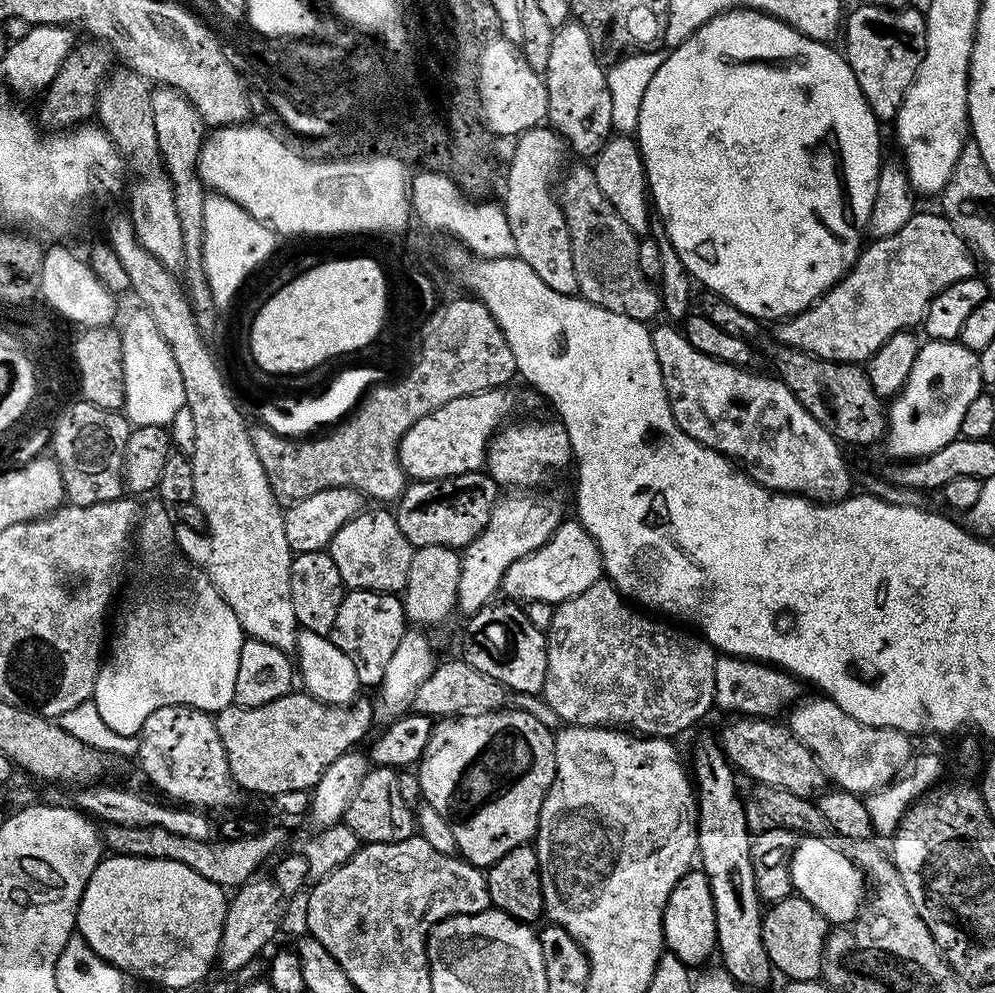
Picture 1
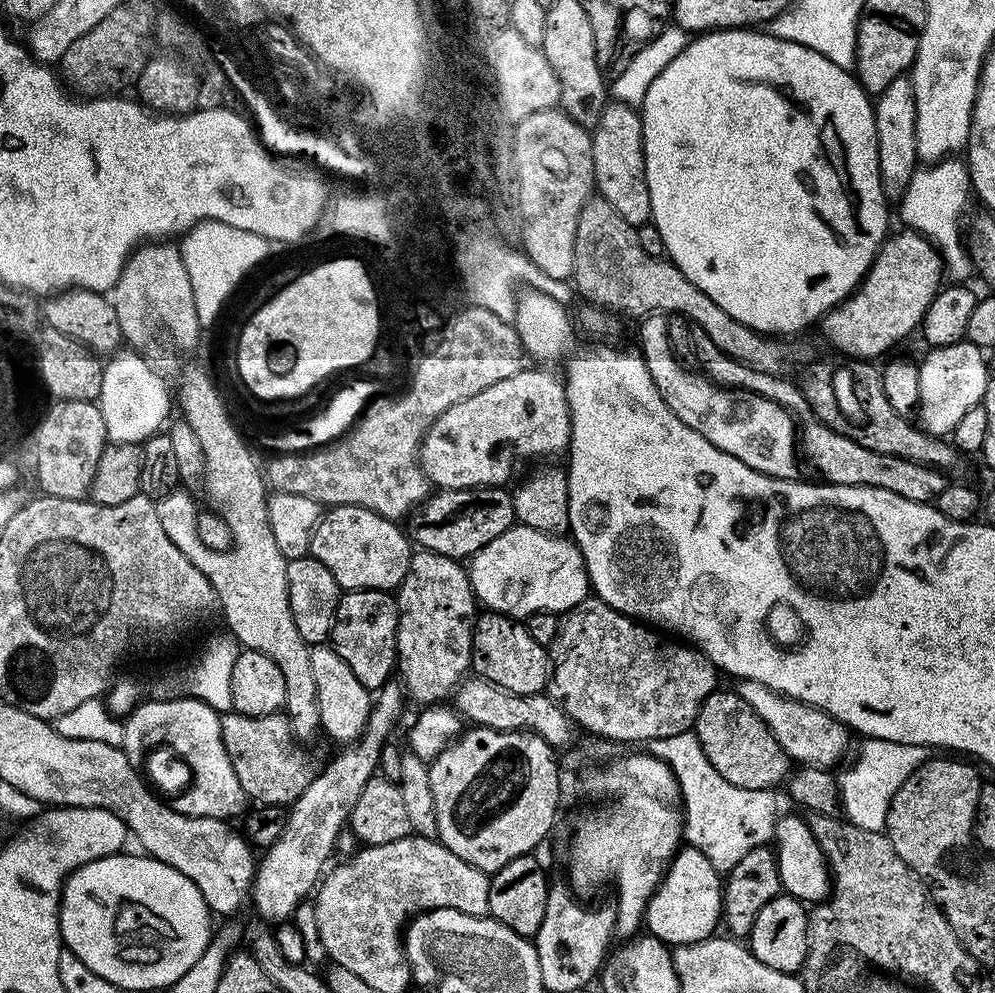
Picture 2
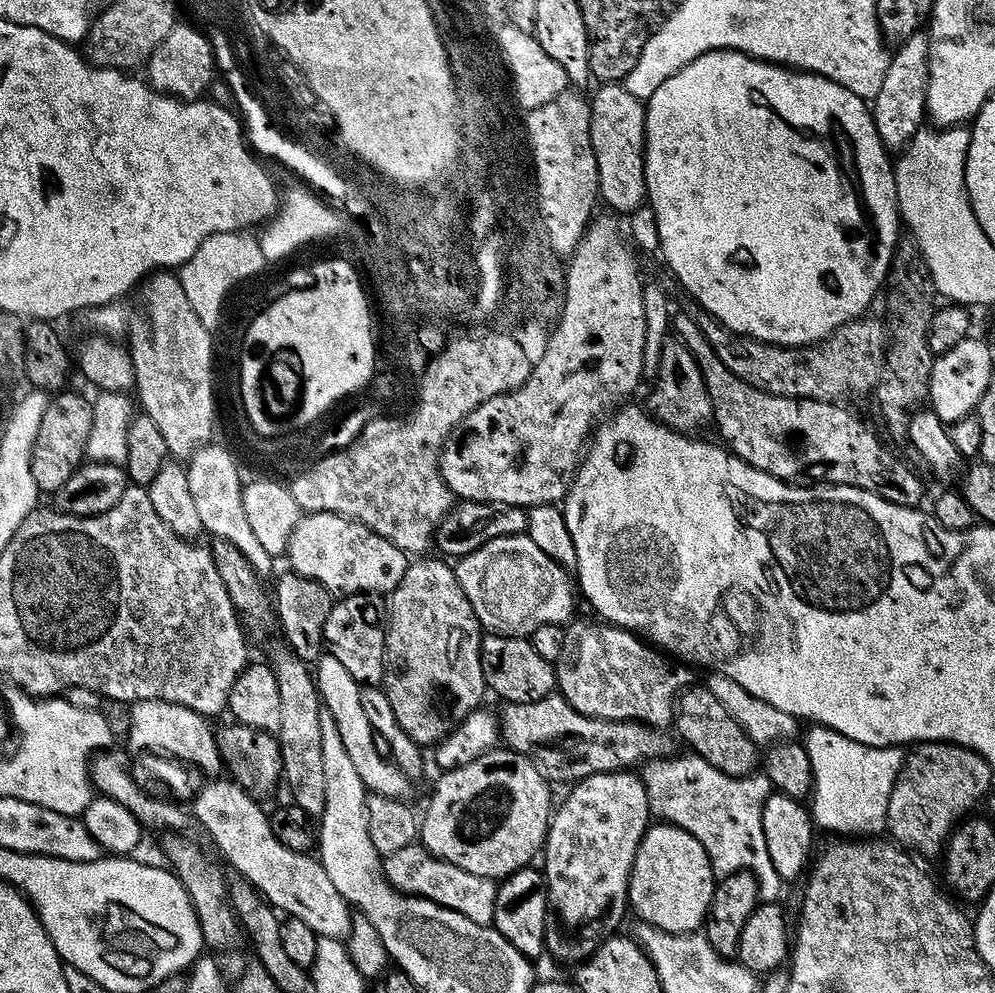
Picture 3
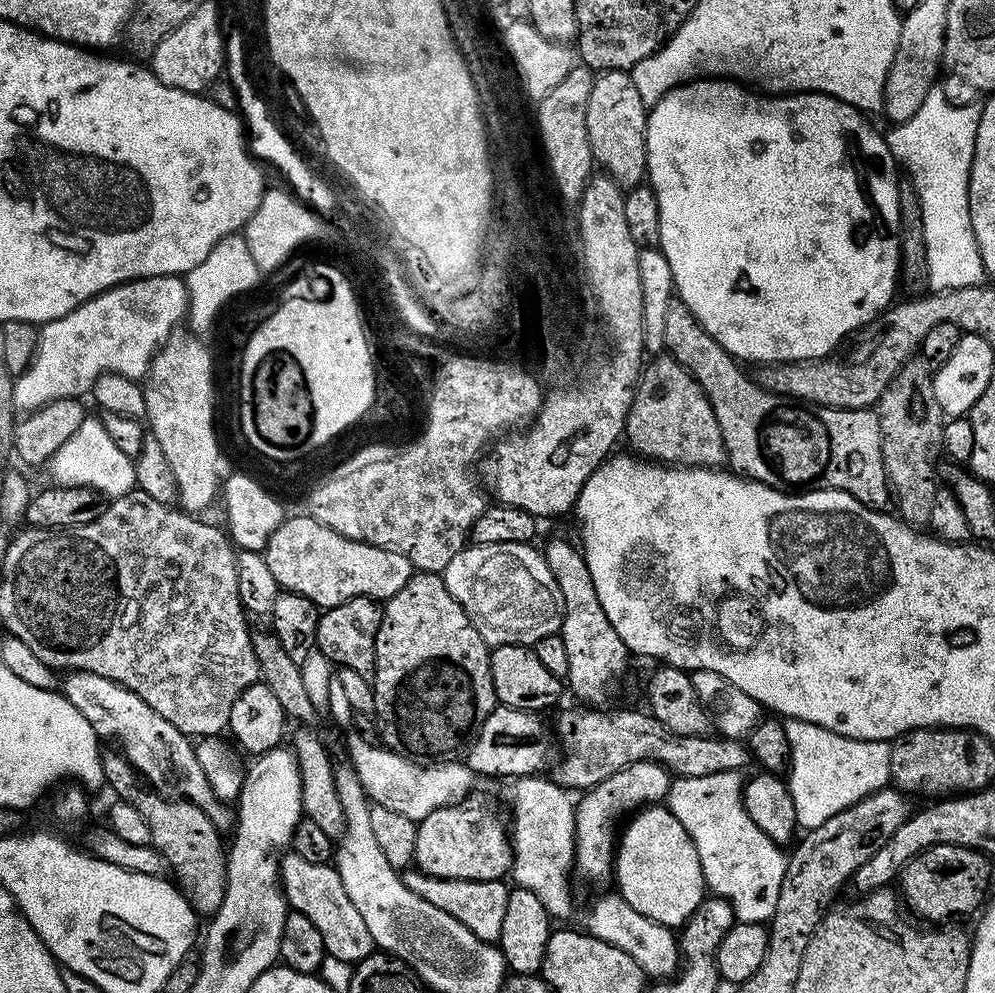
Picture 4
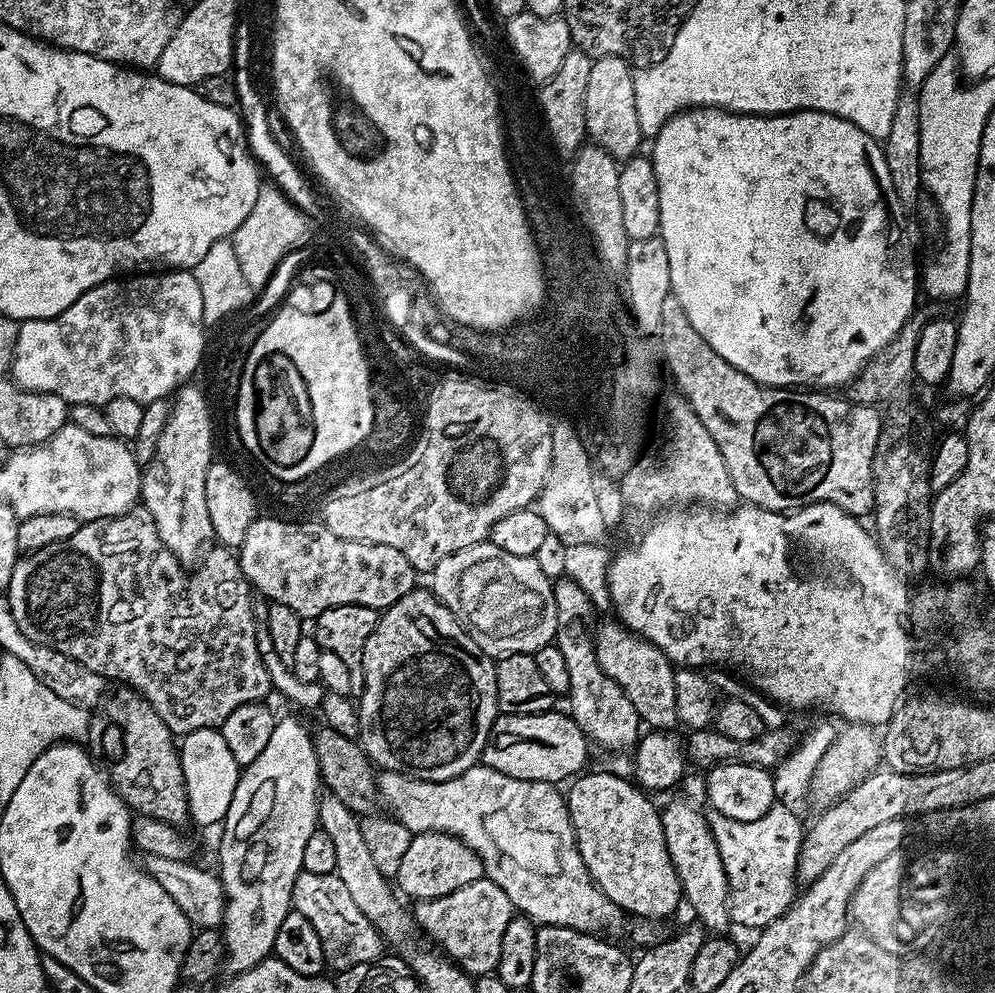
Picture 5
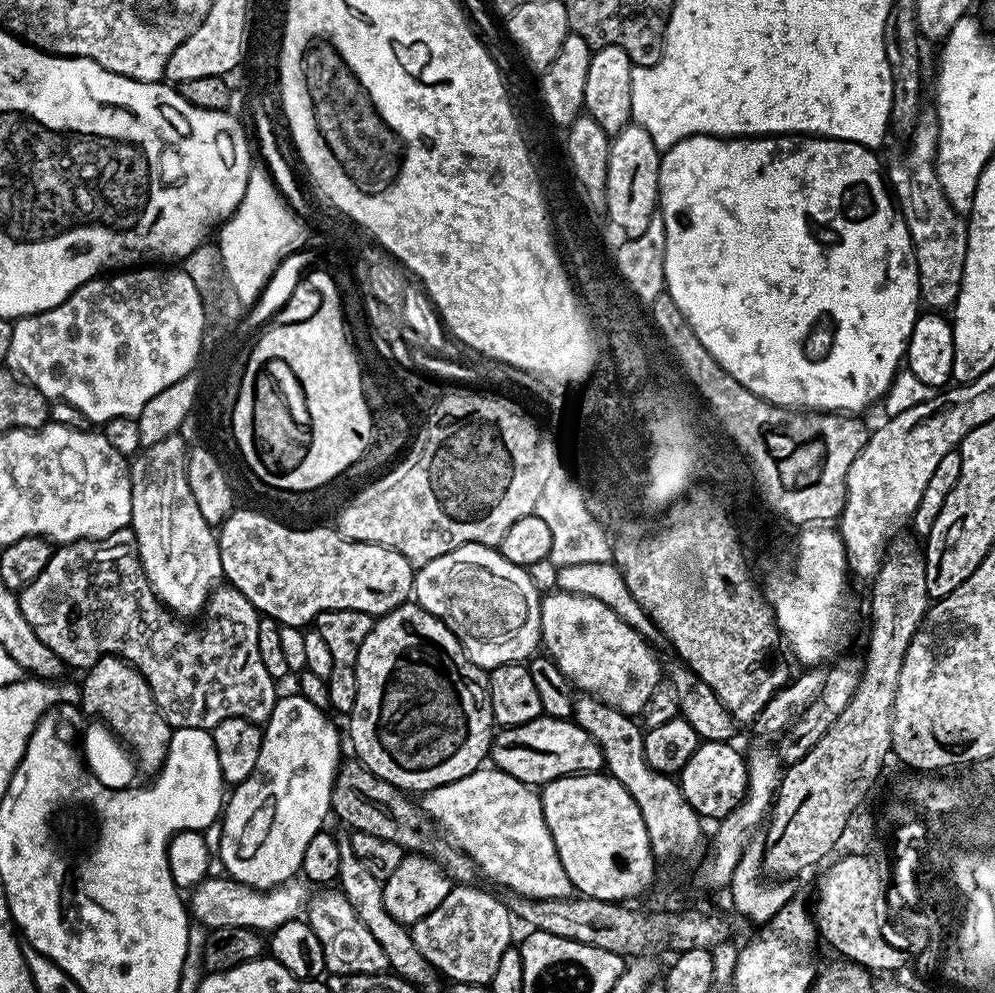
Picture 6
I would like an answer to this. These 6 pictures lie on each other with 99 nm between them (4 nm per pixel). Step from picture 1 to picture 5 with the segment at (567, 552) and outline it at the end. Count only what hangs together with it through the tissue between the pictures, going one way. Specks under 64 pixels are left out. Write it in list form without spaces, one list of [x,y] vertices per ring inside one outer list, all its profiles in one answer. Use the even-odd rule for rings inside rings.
[[[491,542],[475,544],[450,558],[442,558],[430,573],[430,590],[443,604],[460,619],[464,629],[487,656],[499,658],[527,652],[535,654],[538,649],[553,643],[556,639],[556,603],[553,581],[542,572],[535,556],[506,554]]]

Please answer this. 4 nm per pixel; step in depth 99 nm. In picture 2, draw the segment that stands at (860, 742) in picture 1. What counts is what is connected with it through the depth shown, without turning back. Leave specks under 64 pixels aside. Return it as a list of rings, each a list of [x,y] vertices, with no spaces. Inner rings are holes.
[[[753,680],[739,681],[734,691],[754,710],[774,734],[775,740],[782,746],[789,759],[801,765],[832,768],[844,756],[848,748],[849,729],[833,716],[818,707],[812,707],[801,700],[780,696],[776,691],[766,688]]]

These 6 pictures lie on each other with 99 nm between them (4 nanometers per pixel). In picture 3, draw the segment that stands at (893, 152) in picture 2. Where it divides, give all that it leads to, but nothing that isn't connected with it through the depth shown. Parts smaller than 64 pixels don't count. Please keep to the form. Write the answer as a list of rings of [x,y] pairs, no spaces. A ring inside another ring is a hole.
[[[927,35],[911,36],[897,48],[900,49],[891,53],[886,78],[882,78],[882,86],[878,89],[878,94],[870,101],[878,138],[889,150],[902,150],[915,138],[916,133],[921,131],[922,125],[925,123],[928,110],[926,102],[926,90],[928,89]]]

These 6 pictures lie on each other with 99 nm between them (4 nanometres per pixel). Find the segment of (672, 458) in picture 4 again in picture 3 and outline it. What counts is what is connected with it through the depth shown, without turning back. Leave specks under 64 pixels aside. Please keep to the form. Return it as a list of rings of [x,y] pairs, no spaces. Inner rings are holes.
[[[675,334],[665,336],[662,350],[658,354],[658,370],[654,373],[652,393],[648,396],[646,408],[660,423],[673,428],[676,432],[696,434],[699,428],[713,423],[712,403],[706,390],[706,382],[702,378],[702,370],[690,354],[690,346],[682,342]]]

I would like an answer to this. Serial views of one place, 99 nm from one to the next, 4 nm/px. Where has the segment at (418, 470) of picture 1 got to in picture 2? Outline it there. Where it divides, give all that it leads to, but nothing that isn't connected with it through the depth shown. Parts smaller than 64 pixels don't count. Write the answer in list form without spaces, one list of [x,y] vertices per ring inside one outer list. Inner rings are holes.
[[[525,366],[518,374],[510,374],[510,378],[502,378],[502,382],[486,386],[486,390],[478,390],[474,398],[462,398],[462,402],[450,406],[446,414],[434,421],[420,443],[420,469],[429,485],[437,489],[508,486],[525,471],[527,460],[544,462],[547,456],[567,453],[572,440],[572,419],[564,377],[559,371],[551,372],[548,366],[532,367],[536,368]]]

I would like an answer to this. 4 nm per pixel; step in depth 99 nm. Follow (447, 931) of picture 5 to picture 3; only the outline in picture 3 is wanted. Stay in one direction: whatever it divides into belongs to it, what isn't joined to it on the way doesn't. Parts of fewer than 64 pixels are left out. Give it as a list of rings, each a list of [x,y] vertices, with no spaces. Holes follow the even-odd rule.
[[[419,842],[402,850],[394,850],[394,854],[383,857],[382,863],[384,879],[400,892],[406,892],[410,896],[421,896],[423,900],[441,904],[466,918],[478,918],[481,924],[491,925],[497,881],[470,874],[470,870],[462,870],[462,866],[454,866],[438,858],[433,852],[427,852]]]

